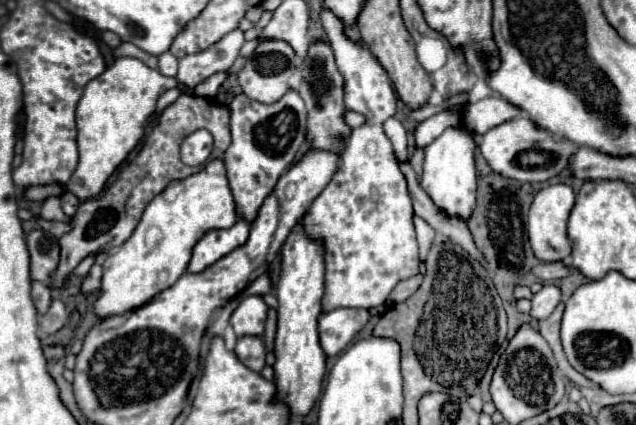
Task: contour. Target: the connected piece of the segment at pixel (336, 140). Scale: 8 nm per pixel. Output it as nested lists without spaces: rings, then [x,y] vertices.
[[[313,43],[309,47],[307,59],[301,63],[301,73],[303,73],[303,83],[299,89],[299,95],[303,97],[307,111],[309,111],[309,121],[307,121],[307,141],[315,149],[327,149],[341,153],[345,149],[345,141],[351,133],[351,129],[343,123],[341,115],[345,111],[343,105],[343,77],[335,67],[333,59],[333,49],[329,43]]]

